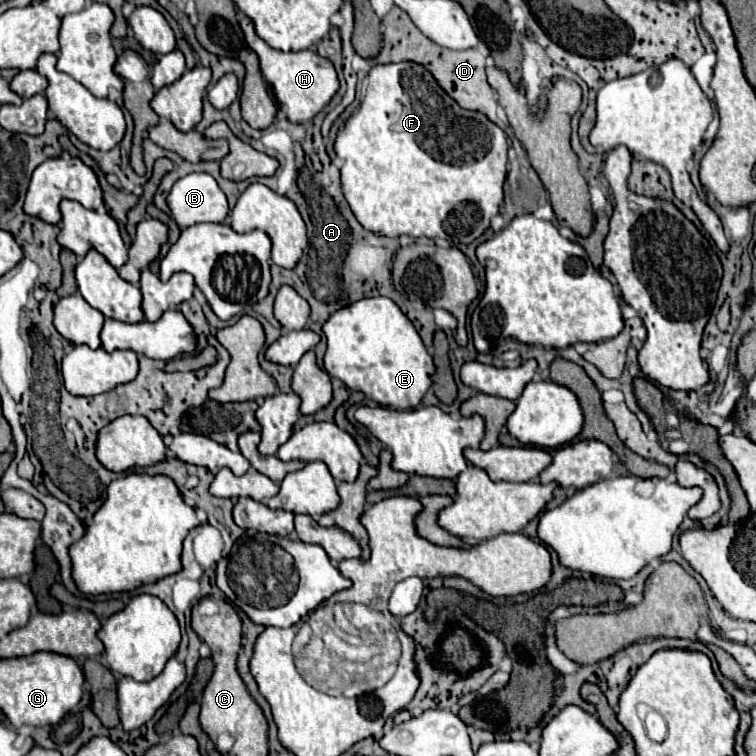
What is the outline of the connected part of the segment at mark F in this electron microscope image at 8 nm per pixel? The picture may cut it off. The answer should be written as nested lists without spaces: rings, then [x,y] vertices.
[[[400,62],[374,66],[368,80],[366,98],[362,100],[360,110],[344,122],[334,142],[334,152],[342,162],[344,198],[356,220],[376,236],[406,234],[414,238],[444,238],[454,246],[480,238],[504,202],[502,186],[508,162],[506,132],[484,114],[462,110],[420,64]]]

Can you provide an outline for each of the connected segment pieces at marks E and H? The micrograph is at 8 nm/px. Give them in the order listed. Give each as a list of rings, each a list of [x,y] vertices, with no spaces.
[[[364,298],[352,306],[334,312],[324,324],[324,334],[328,338],[328,350],[324,356],[324,368],[330,376],[342,380],[350,390],[360,390],[380,406],[394,410],[416,408],[432,386],[432,376],[436,372],[432,356],[426,352],[422,338],[418,336],[412,322],[402,314],[402,310],[390,298]]]
[[[246,16],[240,18],[240,26],[244,30],[244,38],[246,38],[248,46],[258,54],[262,74],[264,74],[266,82],[270,82],[276,102],[278,102],[280,110],[286,114],[286,118],[290,122],[306,122],[306,120],[314,118],[332,100],[332,96],[338,90],[338,76],[336,76],[332,62],[328,58],[318,56],[312,50],[280,52],[280,50],[272,48],[262,38],[258,38],[258,34],[254,32],[252,20]]]

